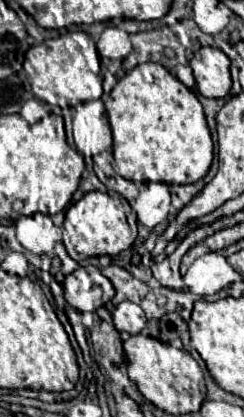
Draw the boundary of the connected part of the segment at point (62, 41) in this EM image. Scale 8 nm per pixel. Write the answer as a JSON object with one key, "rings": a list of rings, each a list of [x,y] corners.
{"rings":[[[82,30],[68,32],[56,40],[46,40],[32,46],[25,54],[22,71],[32,84],[34,96],[48,104],[58,104],[62,110],[66,139],[76,149],[73,138],[73,116],[75,107],[82,102],[101,99],[103,95],[101,60],[98,58],[96,42]]]}

